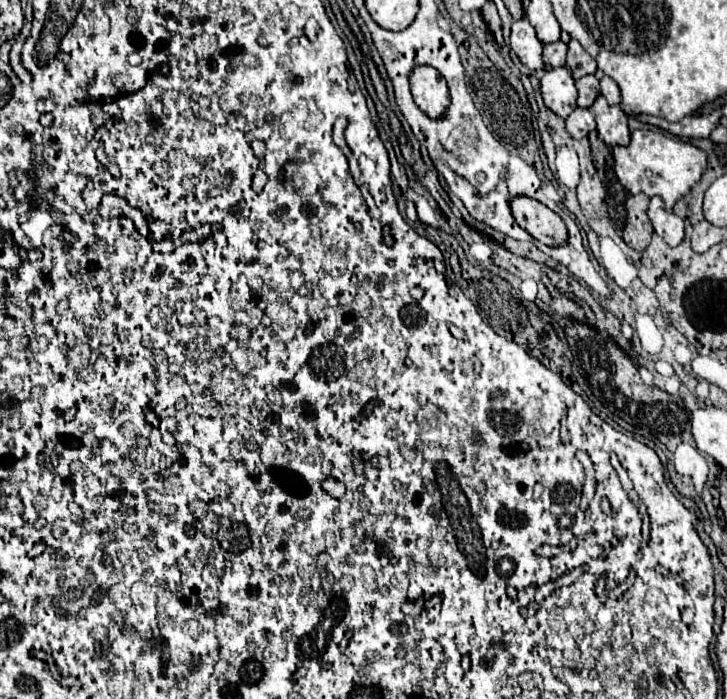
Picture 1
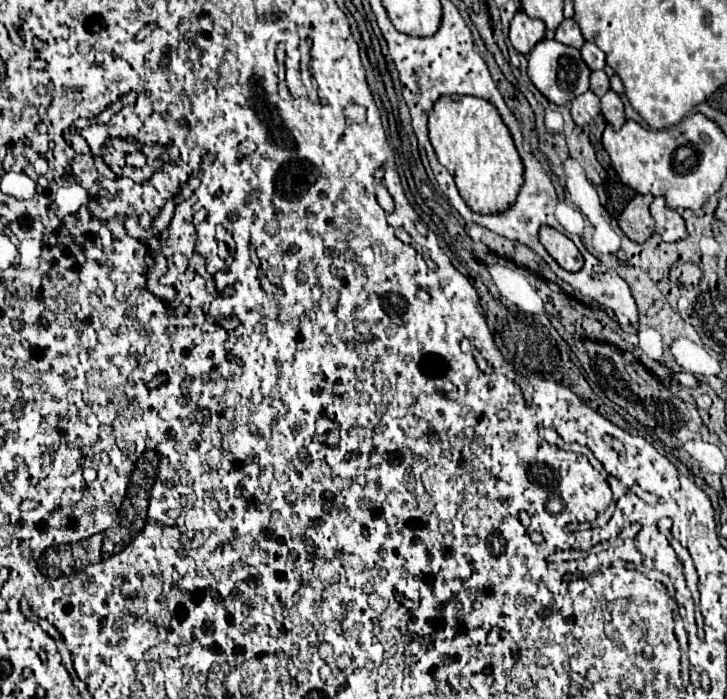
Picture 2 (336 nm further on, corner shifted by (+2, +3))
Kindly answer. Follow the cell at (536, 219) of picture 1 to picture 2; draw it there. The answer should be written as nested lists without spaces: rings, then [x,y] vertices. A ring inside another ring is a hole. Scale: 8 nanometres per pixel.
[[[543,227],[541,233],[539,233],[539,239],[543,243],[543,247],[549,251],[549,255],[567,271],[575,273],[575,271],[581,271],[583,267],[583,255],[579,253],[579,249],[575,247],[575,243],[559,233],[557,229],[553,227]]]

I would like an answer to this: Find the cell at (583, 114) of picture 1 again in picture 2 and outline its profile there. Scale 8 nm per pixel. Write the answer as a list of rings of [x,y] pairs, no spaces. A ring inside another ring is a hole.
[[[587,91],[571,101],[571,117],[577,125],[591,123],[599,113],[601,113],[599,97],[593,95],[593,91]]]

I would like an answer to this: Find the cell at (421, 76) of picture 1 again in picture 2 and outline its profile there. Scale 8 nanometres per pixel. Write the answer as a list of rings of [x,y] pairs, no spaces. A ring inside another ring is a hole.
[[[471,95],[441,97],[429,115],[429,137],[439,163],[455,177],[455,185],[471,211],[493,215],[507,211],[523,183],[523,161],[497,107]]]

